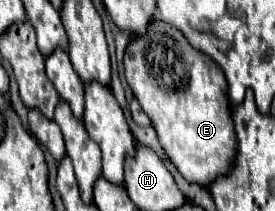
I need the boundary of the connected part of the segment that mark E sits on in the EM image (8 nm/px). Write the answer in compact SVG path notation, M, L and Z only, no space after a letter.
M164 21L150 23L142 37L130 41L124 67L134 97L150 117L166 157L180 175L200 187L208 187L214 179L228 175L234 167L238 141L222 69L208 55L192 49L186 37Z

